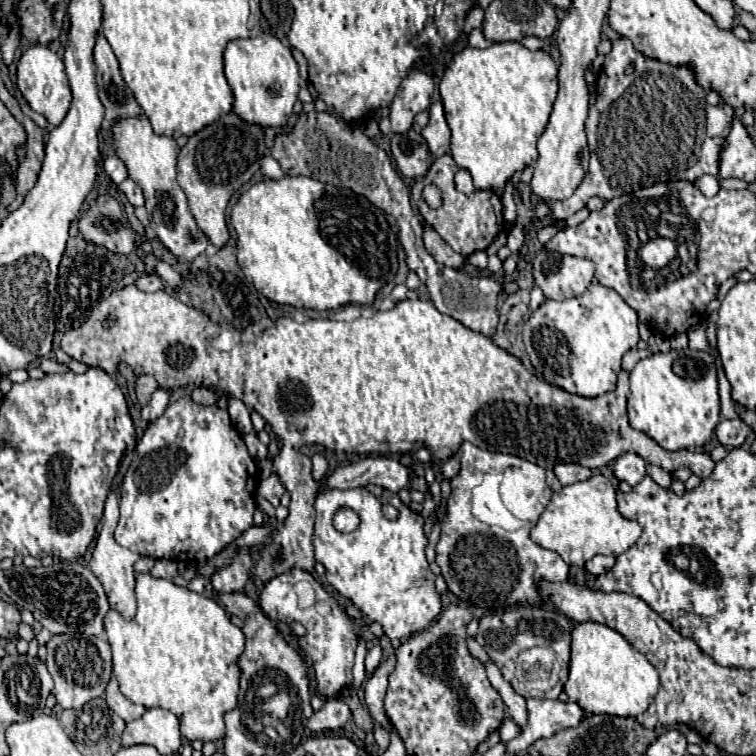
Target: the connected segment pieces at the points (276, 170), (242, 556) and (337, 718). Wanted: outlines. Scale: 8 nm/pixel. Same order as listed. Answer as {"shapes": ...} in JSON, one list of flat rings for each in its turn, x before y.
{"shapes":[[[265,155,265,157,263,157,263,161,261,161,261,173,263,173,267,179,281,179,281,177,285,175,285,173,281,171,277,159,271,157,271,155]],[[239,551,231,563,231,567,221,569,213,575,211,585,219,593,235,593,245,587,249,581,249,571,253,567,253,559,247,551]],[[329,699,321,711,315,711,309,719,309,729,313,733,327,733,341,729,351,717,349,707,341,699]]]}

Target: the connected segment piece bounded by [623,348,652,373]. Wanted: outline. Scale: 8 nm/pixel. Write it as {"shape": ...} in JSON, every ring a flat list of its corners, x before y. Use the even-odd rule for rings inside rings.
{"shape":[[631,349,625,353,625,357,623,357,623,369,629,373,635,365,637,365,638,361,645,357,649,357,652,355,649,349]]}

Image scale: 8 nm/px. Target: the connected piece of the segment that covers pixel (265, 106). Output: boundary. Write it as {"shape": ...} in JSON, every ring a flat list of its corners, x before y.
{"shape":[[261,33,251,39,235,39,225,49,225,75,233,89,233,111,251,125,283,127,293,115,299,93,299,71,291,51,273,35]]}

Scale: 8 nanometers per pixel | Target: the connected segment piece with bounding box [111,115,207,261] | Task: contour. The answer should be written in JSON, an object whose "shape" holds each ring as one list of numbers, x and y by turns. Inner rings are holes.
{"shape":[[145,115,133,119,119,119,111,129,113,147,117,157,127,165,129,177,143,187,145,193,145,207,151,219,151,227,161,239,161,243,179,259,179,261,193,261,201,251,207,247,205,233,197,227,183,189,175,179,175,165,177,165,177,143,171,137,159,137,153,133]]}

